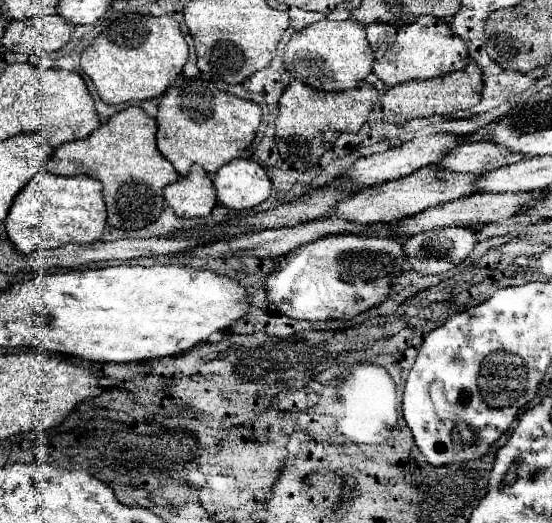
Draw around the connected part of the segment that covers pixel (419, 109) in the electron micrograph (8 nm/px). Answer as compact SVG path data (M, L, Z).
M469 62L465 70L457 74L445 74L445 78L433 78L429 82L407 82L405 86L393 86L383 94L381 106L383 106L383 114L387 122L405 126L413 118L423 118L423 116L433 116L433 114L451 114L457 110L473 108L481 100L481 88L483 88L481 70L475 62Z

